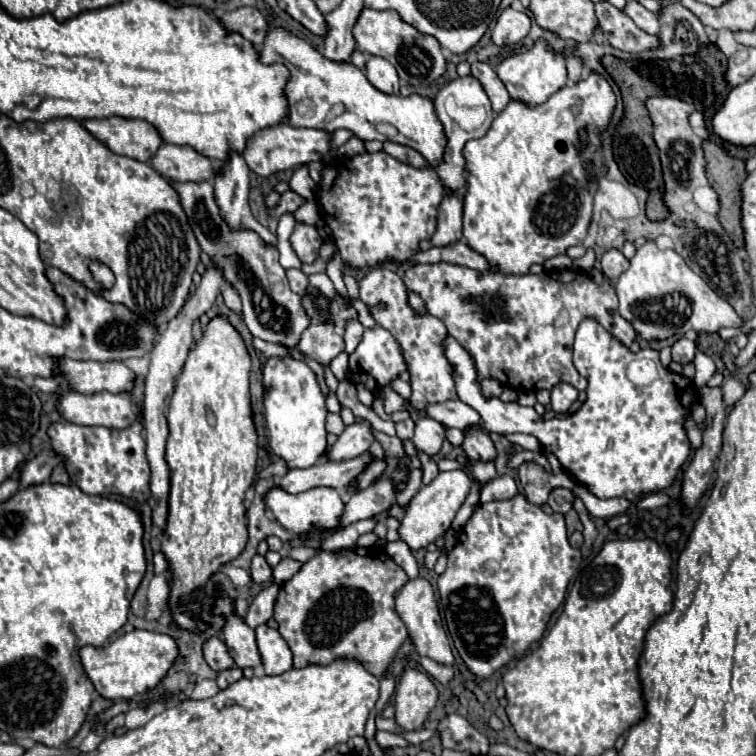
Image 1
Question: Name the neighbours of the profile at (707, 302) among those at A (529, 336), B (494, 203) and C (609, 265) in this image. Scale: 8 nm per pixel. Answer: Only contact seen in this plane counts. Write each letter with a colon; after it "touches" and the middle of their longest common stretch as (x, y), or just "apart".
A: touches (619, 311)
B: apart
C: touches (623, 272)

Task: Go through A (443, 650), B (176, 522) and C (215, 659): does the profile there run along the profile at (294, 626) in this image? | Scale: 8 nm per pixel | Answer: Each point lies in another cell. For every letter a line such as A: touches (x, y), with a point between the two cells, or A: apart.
A: touches (397, 612)
B: apart
C: apart

